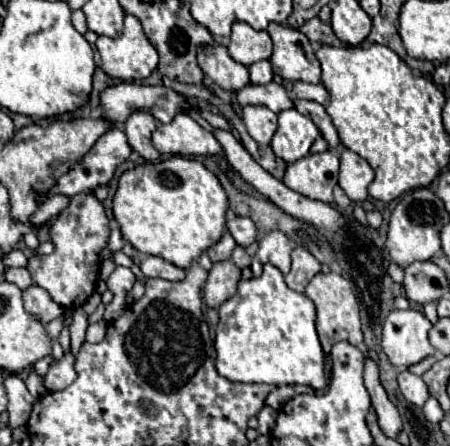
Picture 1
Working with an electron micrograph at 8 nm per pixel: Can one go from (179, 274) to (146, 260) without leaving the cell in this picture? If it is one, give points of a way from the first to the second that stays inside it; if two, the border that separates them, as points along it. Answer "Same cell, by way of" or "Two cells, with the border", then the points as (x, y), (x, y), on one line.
Same cell, by way of (163, 267)

